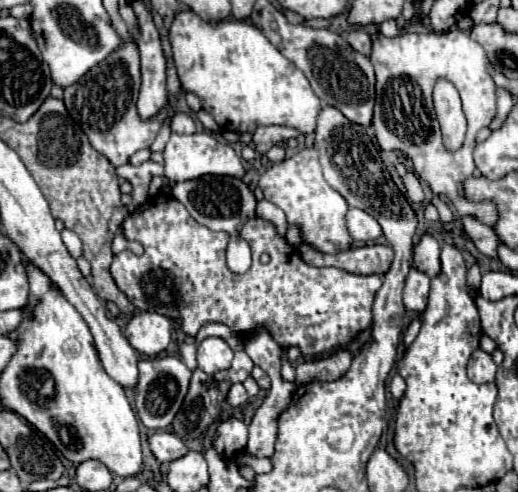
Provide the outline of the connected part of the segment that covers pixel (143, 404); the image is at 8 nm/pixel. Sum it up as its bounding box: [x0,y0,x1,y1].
[134,356,192,430]

